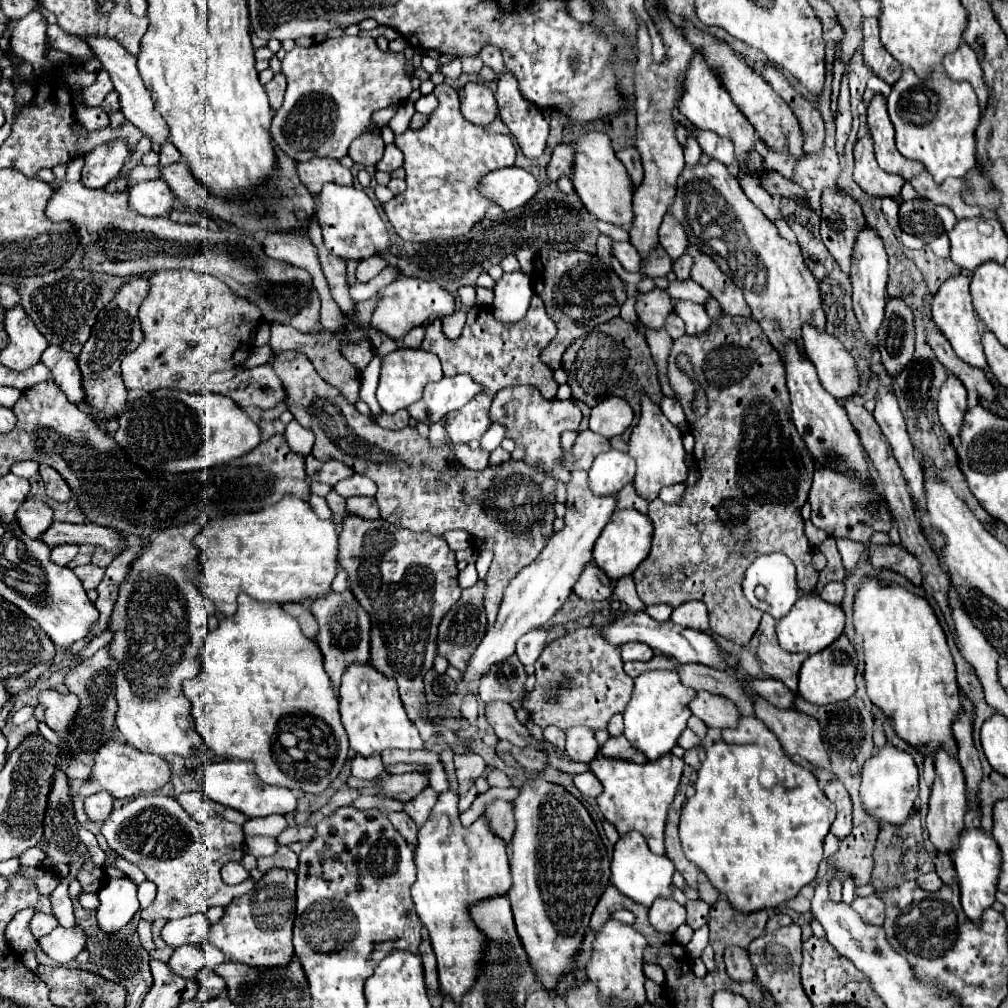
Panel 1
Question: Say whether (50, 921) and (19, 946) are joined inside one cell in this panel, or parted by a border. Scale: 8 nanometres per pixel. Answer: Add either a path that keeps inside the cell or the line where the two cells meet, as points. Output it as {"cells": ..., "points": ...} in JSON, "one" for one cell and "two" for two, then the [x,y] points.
{"cells":"two","points":[[35,912],[29,927],[32,931],[32,934],[34,935],[34,938],[37,939]]}

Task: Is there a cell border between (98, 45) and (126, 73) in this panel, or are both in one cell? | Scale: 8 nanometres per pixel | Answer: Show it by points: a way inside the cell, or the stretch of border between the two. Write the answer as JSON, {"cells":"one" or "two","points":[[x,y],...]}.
{"cells":"one","points":[[116,58],[121,74]]}

